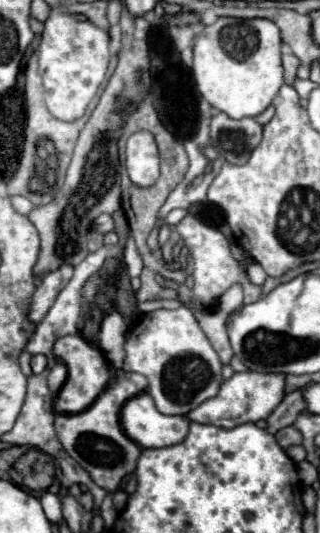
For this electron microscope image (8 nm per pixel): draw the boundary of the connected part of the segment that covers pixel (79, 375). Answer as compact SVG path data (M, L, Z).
M80 333L76 335L64 335L58 337L54 343L54 355L64 361L66 369L68 369L68 379L62 385L54 407L58 413L80 413L86 411L86 407L90 407L94 403L94 399L108 387L112 371L108 365L108 359L104 357L104 353L96 347L92 347Z

